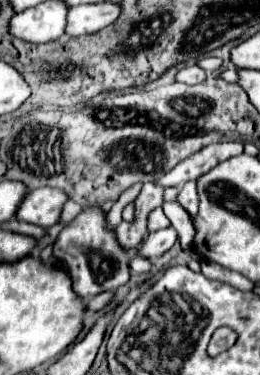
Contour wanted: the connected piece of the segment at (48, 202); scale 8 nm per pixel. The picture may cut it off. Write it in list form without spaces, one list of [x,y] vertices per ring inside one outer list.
[[[42,187],[42,189],[28,191],[26,197],[22,199],[22,205],[18,207],[16,219],[38,227],[52,227],[58,223],[64,201],[66,195],[60,189]]]

